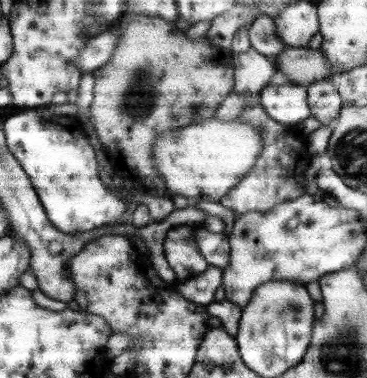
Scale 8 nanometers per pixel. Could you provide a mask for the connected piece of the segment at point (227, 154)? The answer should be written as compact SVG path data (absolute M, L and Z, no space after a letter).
M202 115L203 121L198 126L184 126L184 130L172 130L170 134L164 134L162 138L158 137L158 144L154 144L154 160L157 169L165 182L167 198L174 196L185 196L190 202L198 199L213 200L218 202L220 197L233 188L234 183L238 182L244 174L252 168L254 162L259 157L262 146L261 128L256 128L243 120L239 120L239 116L222 122L220 118Z

